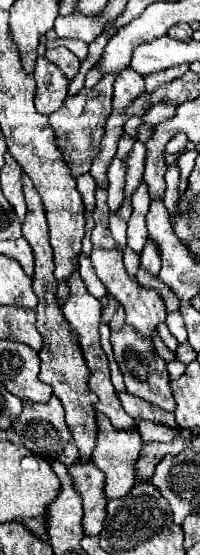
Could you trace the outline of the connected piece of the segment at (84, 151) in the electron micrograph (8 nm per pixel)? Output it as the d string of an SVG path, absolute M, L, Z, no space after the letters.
M104 75L96 87L82 89L80 93L66 97L62 107L50 115L52 129L56 131L56 147L64 155L64 161L68 163L72 177L76 179L82 173L90 171L92 157L100 149L100 139L104 135L104 123L112 109L112 85L116 75Z

